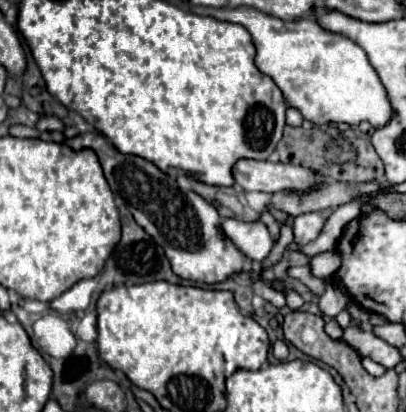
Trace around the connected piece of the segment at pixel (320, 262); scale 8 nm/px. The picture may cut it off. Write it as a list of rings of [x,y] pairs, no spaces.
[[[334,251],[320,253],[310,259],[310,273],[320,279],[328,279],[340,265],[340,257]]]

